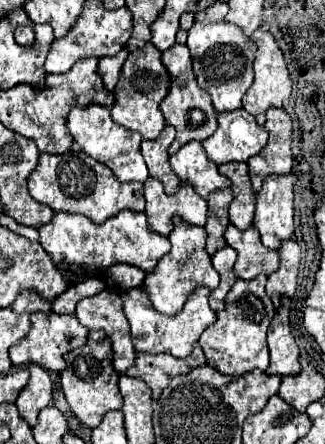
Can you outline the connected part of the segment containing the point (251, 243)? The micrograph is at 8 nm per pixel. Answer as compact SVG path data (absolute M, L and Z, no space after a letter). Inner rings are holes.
M233 224L225 230L225 240L231 248L237 250L235 276L237 278L257 278L259 274L269 276L279 268L279 254L261 246L257 228L251 226L247 230L239 230Z

